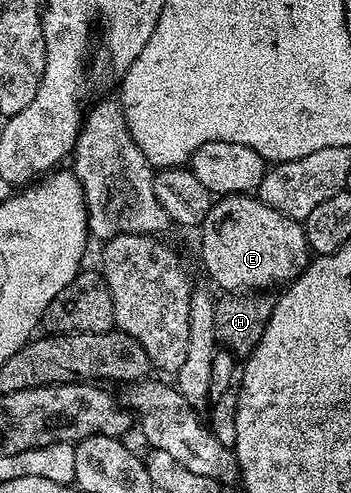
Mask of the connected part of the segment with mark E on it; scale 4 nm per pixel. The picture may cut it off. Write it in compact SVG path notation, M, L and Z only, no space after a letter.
M253 194L223 195L211 202L208 217L200 224L202 231L202 263L210 279L226 293L262 293L274 289L277 283L289 284L306 268L312 252L306 246L306 228L297 219L289 219L284 213L264 205Z

